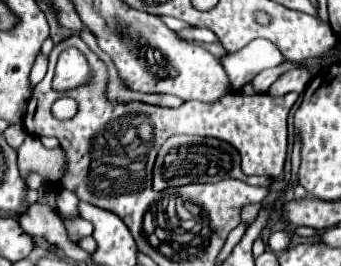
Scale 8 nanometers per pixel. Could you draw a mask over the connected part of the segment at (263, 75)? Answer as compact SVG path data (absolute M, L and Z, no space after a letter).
M284 64L284 66L272 68L272 70L262 70L260 74L256 74L256 76L250 80L250 84L252 84L254 90L266 92L268 86L278 78L278 74L282 74L282 72L286 72L286 70L292 70L292 68L298 68L298 64Z

